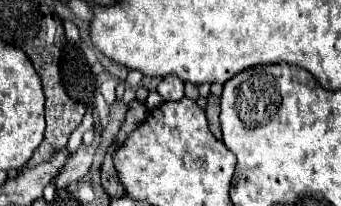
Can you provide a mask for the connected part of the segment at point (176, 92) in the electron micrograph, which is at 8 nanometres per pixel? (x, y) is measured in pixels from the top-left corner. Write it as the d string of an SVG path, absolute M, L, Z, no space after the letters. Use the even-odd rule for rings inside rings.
M168 74L158 84L158 92L164 100L180 100L184 96L184 82L176 74Z

